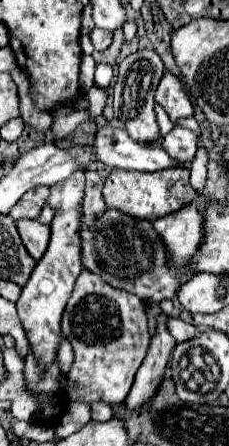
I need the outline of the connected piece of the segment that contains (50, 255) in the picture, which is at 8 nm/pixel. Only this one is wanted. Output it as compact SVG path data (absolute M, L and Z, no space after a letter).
M82 170L74 172L68 180L50 186L48 204L52 208L56 208L56 216L52 220L50 246L48 246L46 254L42 256L42 260L32 270L26 286L22 288L22 296L16 302L18 316L22 320L28 344L42 370L46 370L46 366L50 366L56 360L58 346L62 340L62 334L60 334L62 312L64 312L66 300L70 298L70 292L74 290L74 282L76 282L78 274L82 272L80 238L78 238L80 226L82 226L82 216L80 216L82 196L84 196L84 172Z

